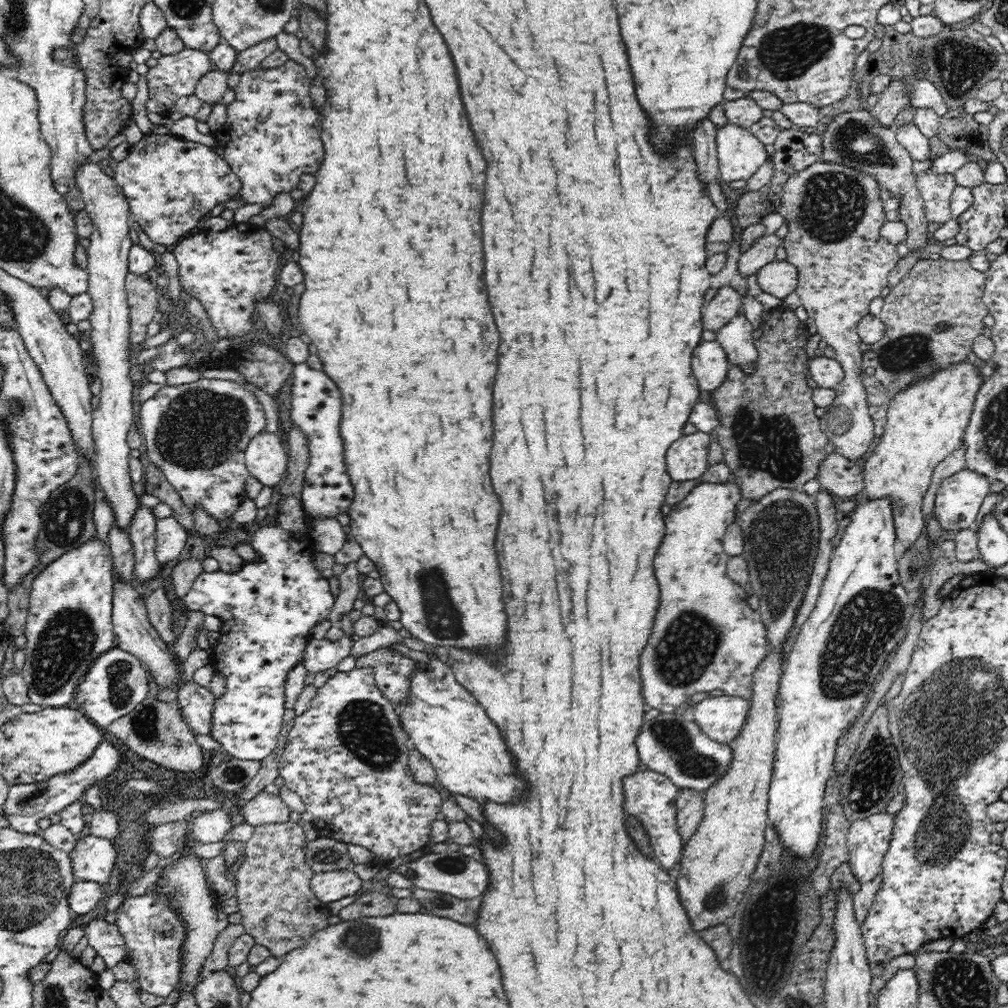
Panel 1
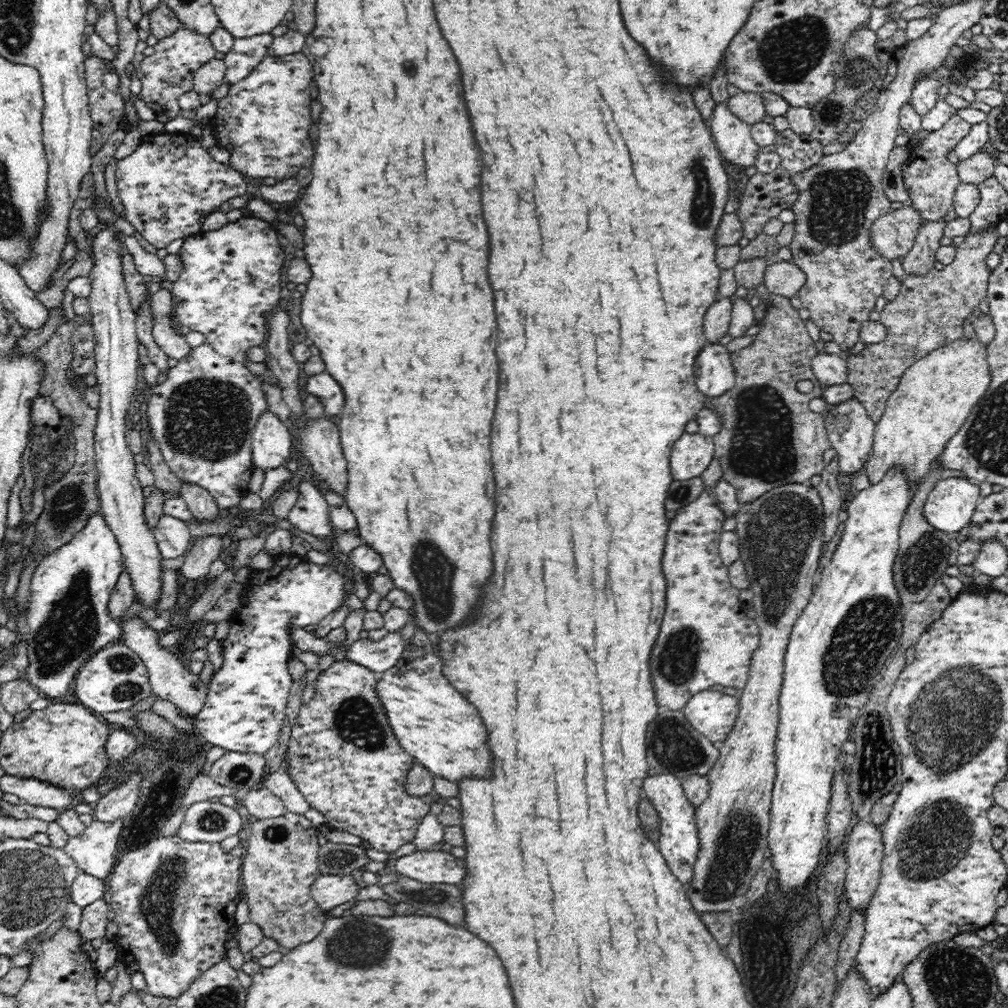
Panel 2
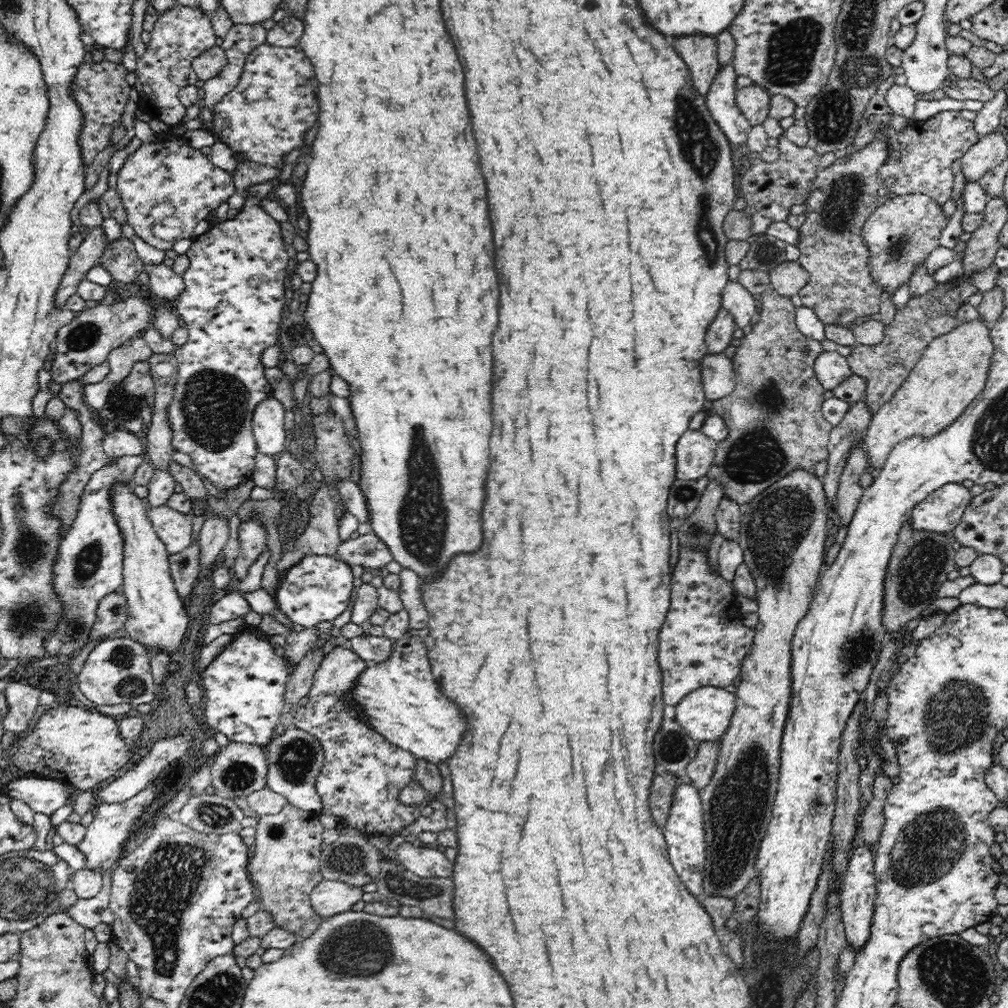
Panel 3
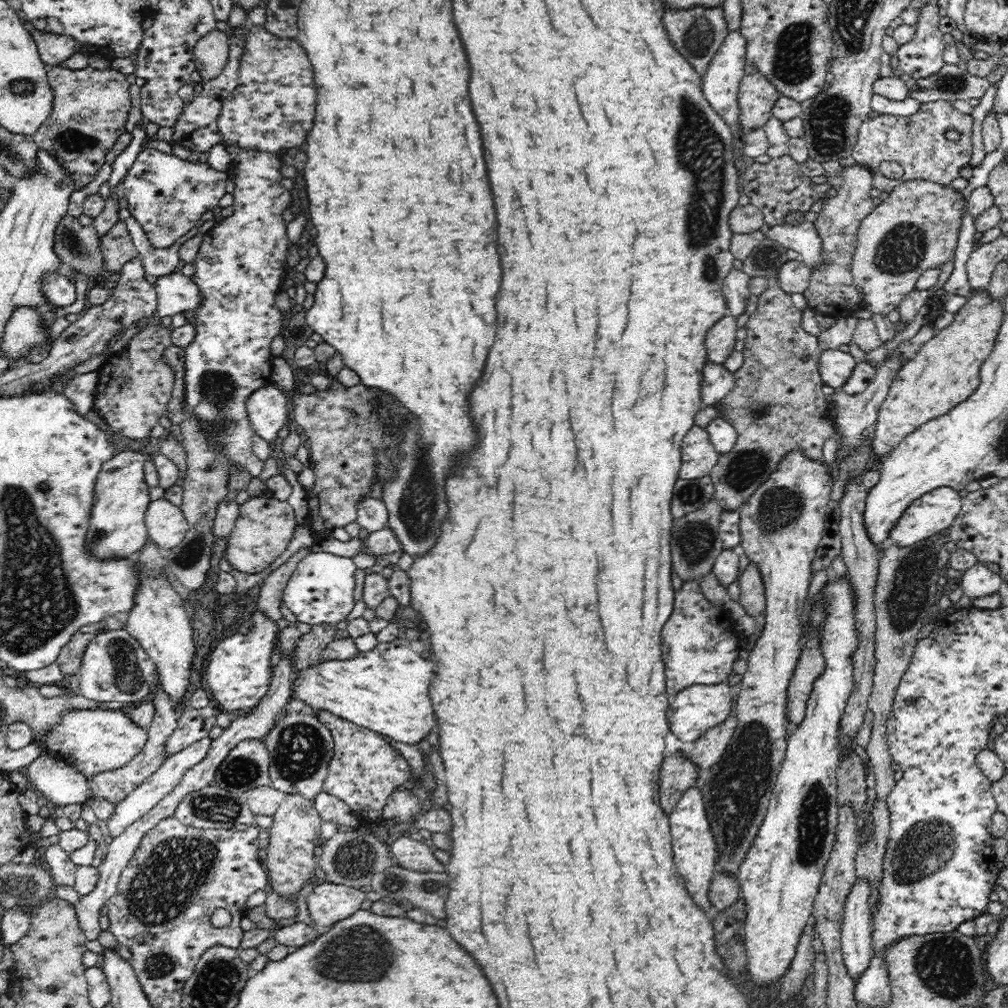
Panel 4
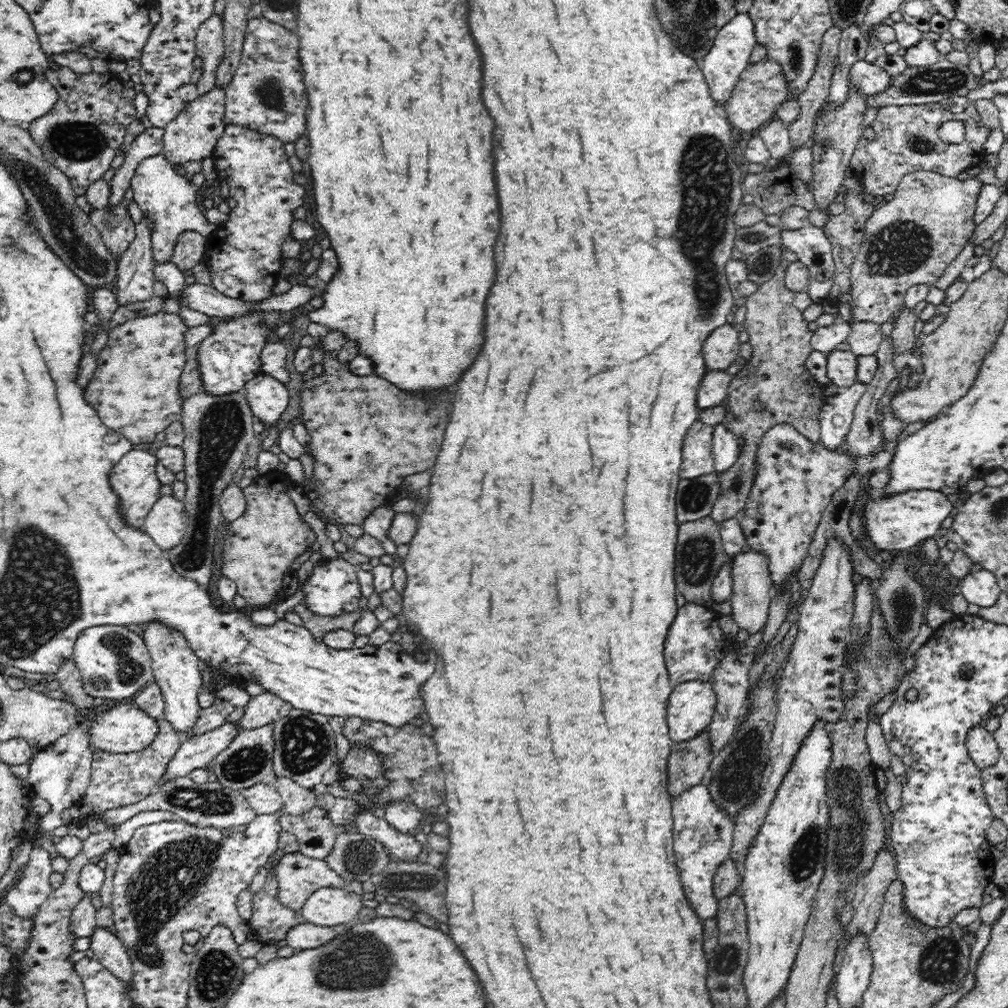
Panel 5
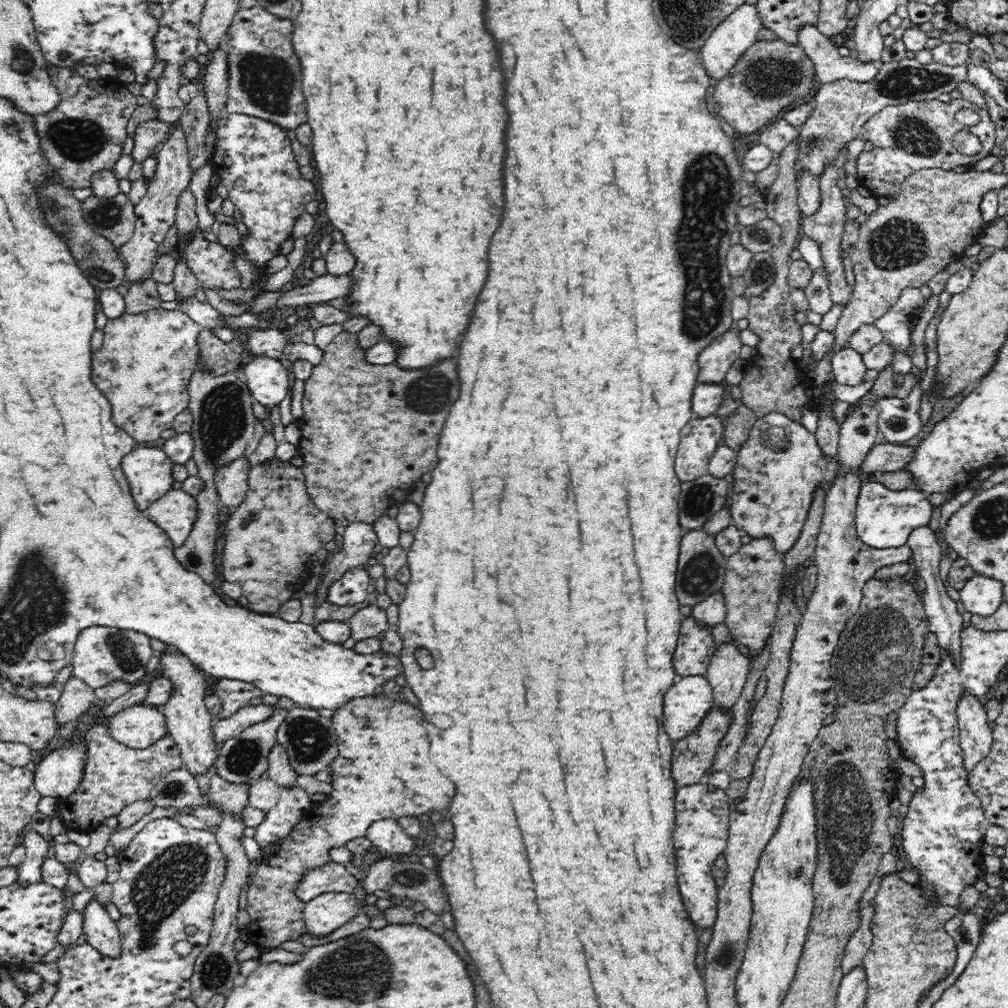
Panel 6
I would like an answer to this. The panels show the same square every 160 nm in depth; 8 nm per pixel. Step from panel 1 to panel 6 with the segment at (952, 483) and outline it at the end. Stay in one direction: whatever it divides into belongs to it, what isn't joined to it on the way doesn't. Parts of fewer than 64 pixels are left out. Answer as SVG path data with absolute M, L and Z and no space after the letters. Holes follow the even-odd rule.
M878 482L863 483L857 498L855 512L855 527L862 542L875 549L898 548L907 544L909 534L920 527L929 527L932 514L936 506L930 503L928 493L916 488L902 488L890 490Z

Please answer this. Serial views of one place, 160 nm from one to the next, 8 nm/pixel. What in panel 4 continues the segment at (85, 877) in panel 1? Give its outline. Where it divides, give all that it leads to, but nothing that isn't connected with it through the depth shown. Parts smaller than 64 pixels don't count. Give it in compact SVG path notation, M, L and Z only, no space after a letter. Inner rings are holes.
M201 738L196 742L193 742L190 746L184 748L180 752L173 754L166 758L166 760L157 768L148 778L146 778L143 784L140 784L133 792L130 792L124 800L113 804L112 814L108 820L104 820L106 823L106 832L109 840L120 836L124 832L127 826L130 826L136 819L142 818L157 802L160 802L162 798L165 798L182 780L182 776L189 768L192 768L194 764L198 764L208 748L210 748L211 741L206 738Z

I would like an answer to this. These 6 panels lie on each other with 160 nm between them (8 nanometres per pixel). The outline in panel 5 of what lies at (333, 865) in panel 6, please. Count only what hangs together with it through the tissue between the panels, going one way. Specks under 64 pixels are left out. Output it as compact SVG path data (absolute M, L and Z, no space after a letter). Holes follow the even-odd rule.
M300 851L278 856L275 866L278 899L284 907L300 911L318 888L345 888L347 882L324 859L310 858Z

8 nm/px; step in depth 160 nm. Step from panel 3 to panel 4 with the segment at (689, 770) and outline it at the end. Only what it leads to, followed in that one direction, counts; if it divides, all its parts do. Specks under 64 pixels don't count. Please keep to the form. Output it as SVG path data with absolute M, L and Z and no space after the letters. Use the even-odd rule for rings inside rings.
M734 714L722 724L708 729L698 740L694 741L694 749L688 756L699 771L712 768L724 756L736 728Z

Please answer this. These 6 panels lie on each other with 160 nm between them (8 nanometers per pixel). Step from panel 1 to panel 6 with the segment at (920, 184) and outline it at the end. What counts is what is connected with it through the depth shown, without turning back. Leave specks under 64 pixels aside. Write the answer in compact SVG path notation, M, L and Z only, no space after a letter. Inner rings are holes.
M964 97L952 99L949 103L934 99L887 106L862 125L860 134L868 142L872 142L874 148L862 150L856 156L858 183L868 189L874 198L889 200L898 194L904 180L914 172L923 169L952 171L957 166L969 168L977 160L986 158L991 154L990 149L997 137L994 131L994 121L990 119L988 111L980 109ZM964 108L975 110L980 121L972 126L956 121L954 115ZM958 131L974 133L982 143L982 150L972 156L960 152L953 143Z

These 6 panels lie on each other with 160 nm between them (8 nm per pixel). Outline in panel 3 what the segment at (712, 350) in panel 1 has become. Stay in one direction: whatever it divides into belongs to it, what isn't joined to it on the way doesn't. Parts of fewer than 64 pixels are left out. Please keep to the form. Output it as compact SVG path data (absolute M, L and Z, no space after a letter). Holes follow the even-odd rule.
M722 352L706 353L701 364L705 397L714 401L728 396L735 387L735 372L731 358Z

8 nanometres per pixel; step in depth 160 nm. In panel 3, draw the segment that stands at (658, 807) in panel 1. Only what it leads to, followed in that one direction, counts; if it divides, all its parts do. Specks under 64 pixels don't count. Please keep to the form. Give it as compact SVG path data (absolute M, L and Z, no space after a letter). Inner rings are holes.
M678 784L672 790L672 804L662 829L670 862L684 886L694 895L702 894L702 872L706 864L706 841L700 793L690 784Z

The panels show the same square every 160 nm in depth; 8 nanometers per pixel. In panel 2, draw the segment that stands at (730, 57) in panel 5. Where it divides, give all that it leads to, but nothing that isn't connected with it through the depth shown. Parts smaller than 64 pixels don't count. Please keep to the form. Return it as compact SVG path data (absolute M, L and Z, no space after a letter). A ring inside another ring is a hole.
M721 104L715 105L709 126L722 159L752 172L760 146L753 139L749 124L730 112L726 104Z

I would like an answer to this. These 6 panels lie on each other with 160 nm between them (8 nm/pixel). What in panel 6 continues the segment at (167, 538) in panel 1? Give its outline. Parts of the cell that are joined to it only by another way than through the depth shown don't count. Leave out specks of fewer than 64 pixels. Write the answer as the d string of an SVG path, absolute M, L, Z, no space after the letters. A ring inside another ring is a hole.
M170 489L155 500L146 510L154 521L168 535L174 549L180 548L192 530L196 520L196 501L182 489Z

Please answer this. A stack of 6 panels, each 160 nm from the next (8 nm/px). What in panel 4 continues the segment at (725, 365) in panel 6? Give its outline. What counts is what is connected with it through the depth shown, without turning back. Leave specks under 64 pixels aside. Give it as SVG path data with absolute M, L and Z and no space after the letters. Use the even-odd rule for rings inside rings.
M727 314L714 324L714 328L710 328L710 332L706 336L708 361L723 364L730 353L734 352L737 330L736 319L736 317Z

